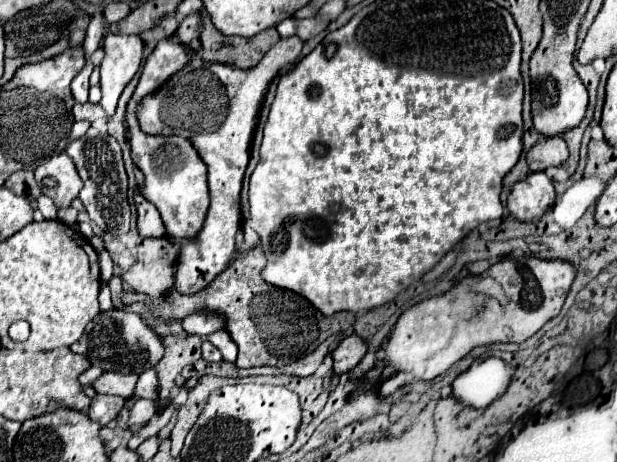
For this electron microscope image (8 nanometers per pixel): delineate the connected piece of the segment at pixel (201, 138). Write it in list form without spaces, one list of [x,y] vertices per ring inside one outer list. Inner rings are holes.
[[[281,39],[251,69],[207,63],[201,57],[191,57],[191,61],[181,71],[177,71],[171,79],[165,81],[165,85],[161,85],[167,89],[159,89],[147,95],[137,109],[137,121],[145,133],[187,137],[199,151],[199,157],[205,161],[209,171],[211,207],[205,225],[195,239],[183,241],[183,249],[177,259],[175,289],[183,295],[201,291],[229,265],[229,259],[235,251],[235,235],[241,227],[241,183],[249,163],[255,117],[271,79],[283,67],[295,63],[301,49],[301,39]]]

